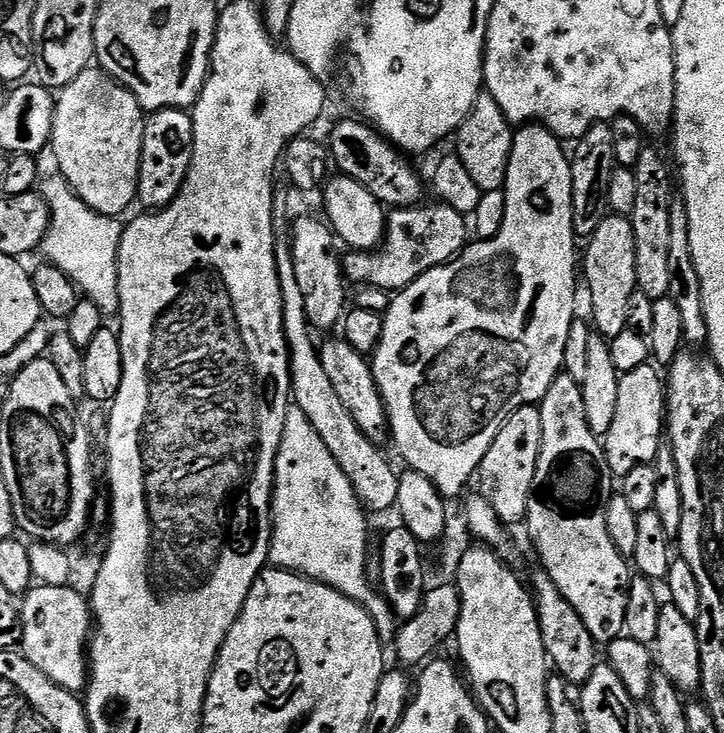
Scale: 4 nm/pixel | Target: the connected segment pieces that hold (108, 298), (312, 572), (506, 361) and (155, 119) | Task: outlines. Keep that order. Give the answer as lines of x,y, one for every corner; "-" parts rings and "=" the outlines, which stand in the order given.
53,174
44,188
42,184
42,195
52,215
42,245
43,259
72,280
87,299
99,306
105,317
115,317
120,310
118,254
125,225
117,217
103,216
90,210
90,206
78,198
76,191
59,174
=
289,407
276,455
268,564
307,576
358,602
370,614
380,643
392,646
396,642
398,617
385,597
376,588
377,593
372,589
373,581
368,574
367,518
354,486
350,486
350,478
342,474
342,466
334,462
334,454
326,450
326,442
322,442
318,430
310,426
310,418
306,418
300,408
=
526,124
517,127
515,129
513,150
509,158
509,168
506,170
505,184
502,189
504,197
506,198
506,214
502,218
502,230
498,230
498,234
492,240
477,239
475,242
469,243
464,251
461,252
451,264
443,264
419,276
409,288
405,288
403,292
395,293
394,299
391,301
387,311
383,313
384,329
382,330
380,344
377,345
375,351
372,352
370,356
370,363
372,365
374,378
378,382
380,396
384,399
384,409
388,412
388,431
390,433
391,443
393,445
396,443
396,448
400,451
401,458
408,463
405,465
413,472
426,474
426,478
430,478
434,482
436,489
439,490
441,496
445,498
458,495
471,480
473,483
474,477
479,473
482,458
486,458
486,450
490,450
494,438
498,438
498,430
502,430
504,421
518,408
539,405
540,401
544,399
546,390
550,390
554,378
561,375
562,369
564,368
564,355
567,350
567,339
570,337
571,324
578,319
578,312
576,312
576,280
578,284
578,248
576,252
576,243
578,243
578,237
572,225
572,161
566,148
564,152
563,147
565,148
565,145
562,143
560,137
555,136
551,130
545,128
542,124
=
164,108
161,112
153,112
144,121
144,137
142,138
142,154
140,155
140,173
136,195
139,203
145,204
145,209
159,210
168,207
169,202
180,193
184,179
188,177
194,146
194,130
192,117
187,111
179,108

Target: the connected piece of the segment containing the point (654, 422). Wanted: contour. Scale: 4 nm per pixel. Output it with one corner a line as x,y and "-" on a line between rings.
646,363
616,380
618,407
614,410
614,423
602,438
613,477
623,478
638,466
652,464
660,449
666,432
666,384
655,370
651,363

